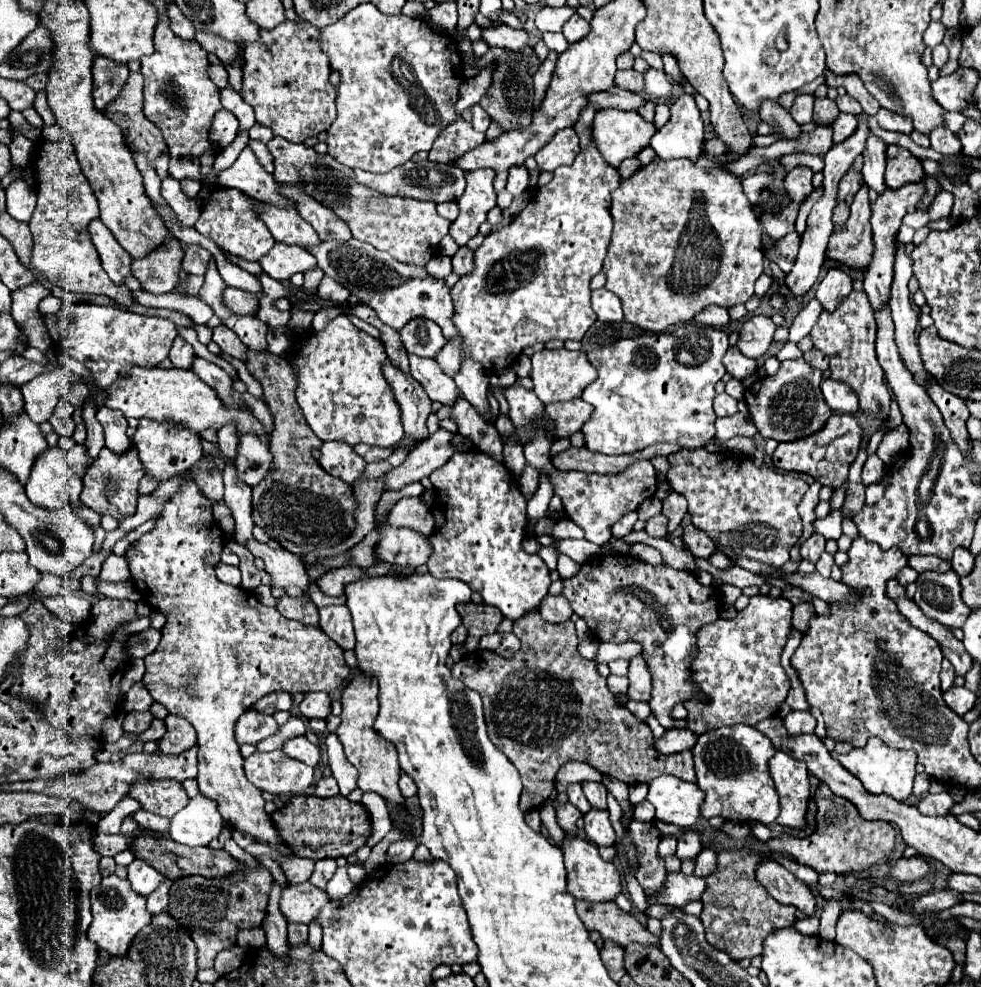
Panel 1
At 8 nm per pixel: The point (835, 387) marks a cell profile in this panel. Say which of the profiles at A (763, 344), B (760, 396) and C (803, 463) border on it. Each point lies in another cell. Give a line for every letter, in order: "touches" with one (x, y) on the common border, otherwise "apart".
A: apart
B: touches (824, 398)
C: touches (845, 413)

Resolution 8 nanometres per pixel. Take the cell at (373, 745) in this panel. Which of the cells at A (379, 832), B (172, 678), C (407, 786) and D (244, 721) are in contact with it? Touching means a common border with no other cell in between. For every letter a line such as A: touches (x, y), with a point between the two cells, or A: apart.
A: touches (376, 794)
B: touches (348, 681)
C: touches (399, 788)
D: apart

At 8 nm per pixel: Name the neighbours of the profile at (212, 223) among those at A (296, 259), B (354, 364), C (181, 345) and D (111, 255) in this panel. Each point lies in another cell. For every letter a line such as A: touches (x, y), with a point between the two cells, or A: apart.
A: touches (268, 252)
B: apart
C: apart
D: apart

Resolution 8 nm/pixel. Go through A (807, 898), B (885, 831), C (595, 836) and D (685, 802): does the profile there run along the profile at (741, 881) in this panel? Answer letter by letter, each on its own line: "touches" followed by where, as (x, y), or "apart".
A: touches (766, 888)
B: touches (796, 861)
C: apart
D: apart

